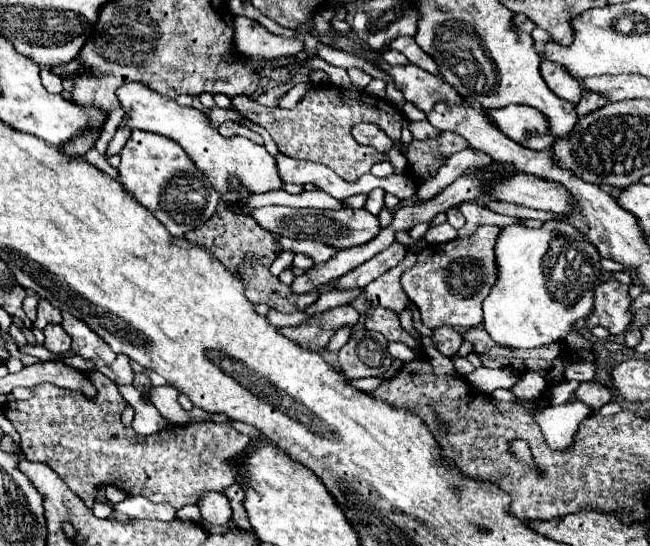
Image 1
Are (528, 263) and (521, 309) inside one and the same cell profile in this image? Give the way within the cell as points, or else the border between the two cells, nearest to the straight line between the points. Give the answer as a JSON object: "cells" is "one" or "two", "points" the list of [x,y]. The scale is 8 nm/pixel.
{"cells":"one","points":[[523,286]]}

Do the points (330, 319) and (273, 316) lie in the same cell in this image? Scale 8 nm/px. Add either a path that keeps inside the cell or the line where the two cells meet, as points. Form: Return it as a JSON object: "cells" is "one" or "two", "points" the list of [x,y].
{"cells":"two","points":[[278,328],[302,324],[305,320],[307,320],[307,314]]}

